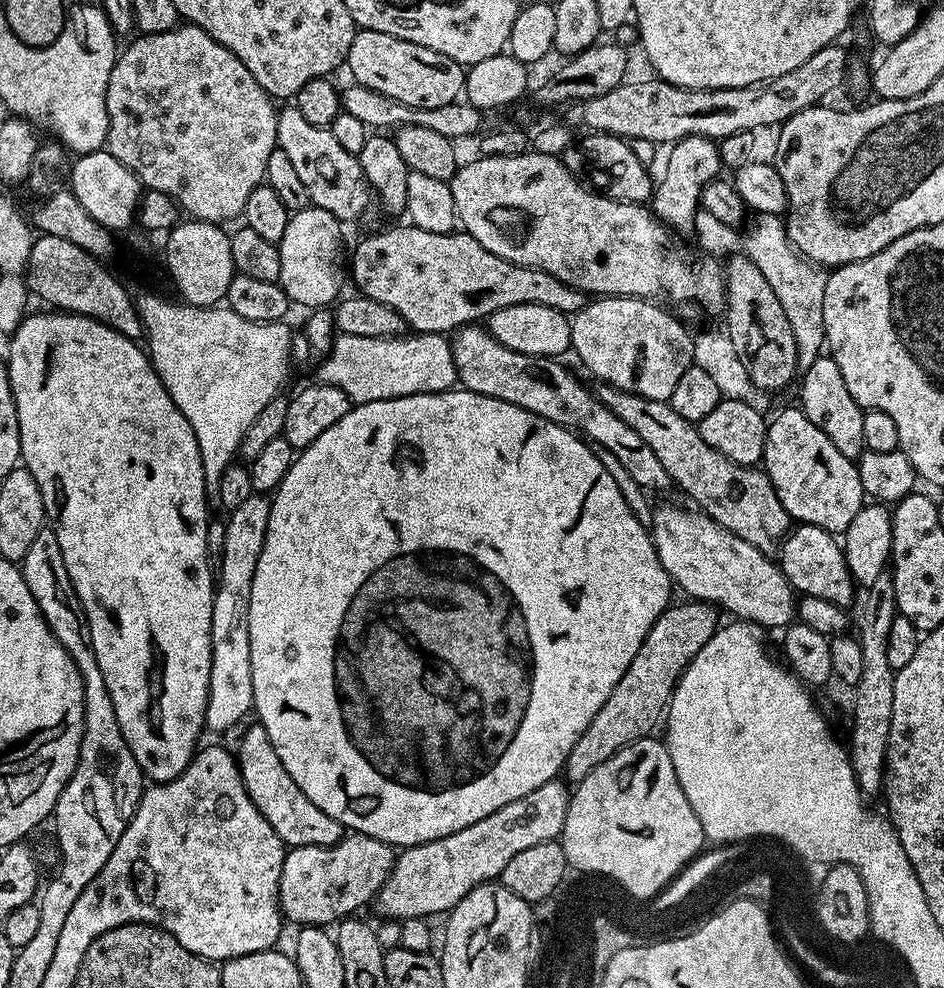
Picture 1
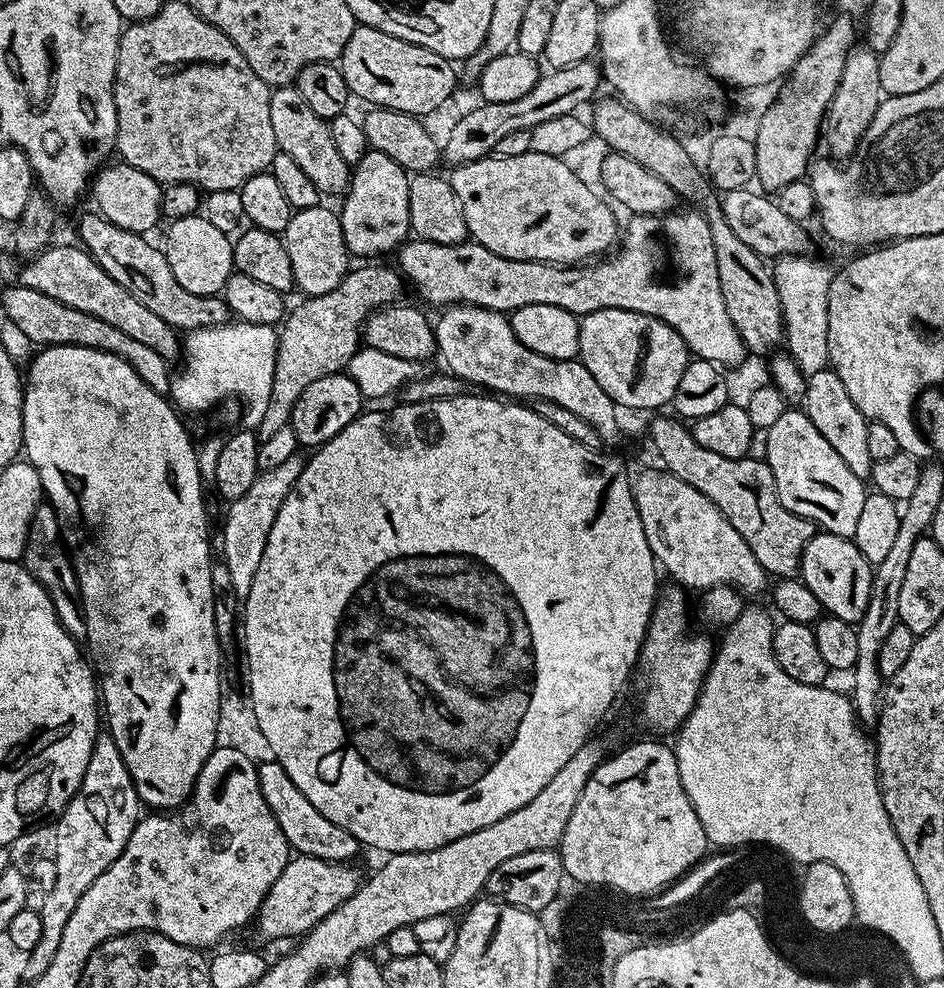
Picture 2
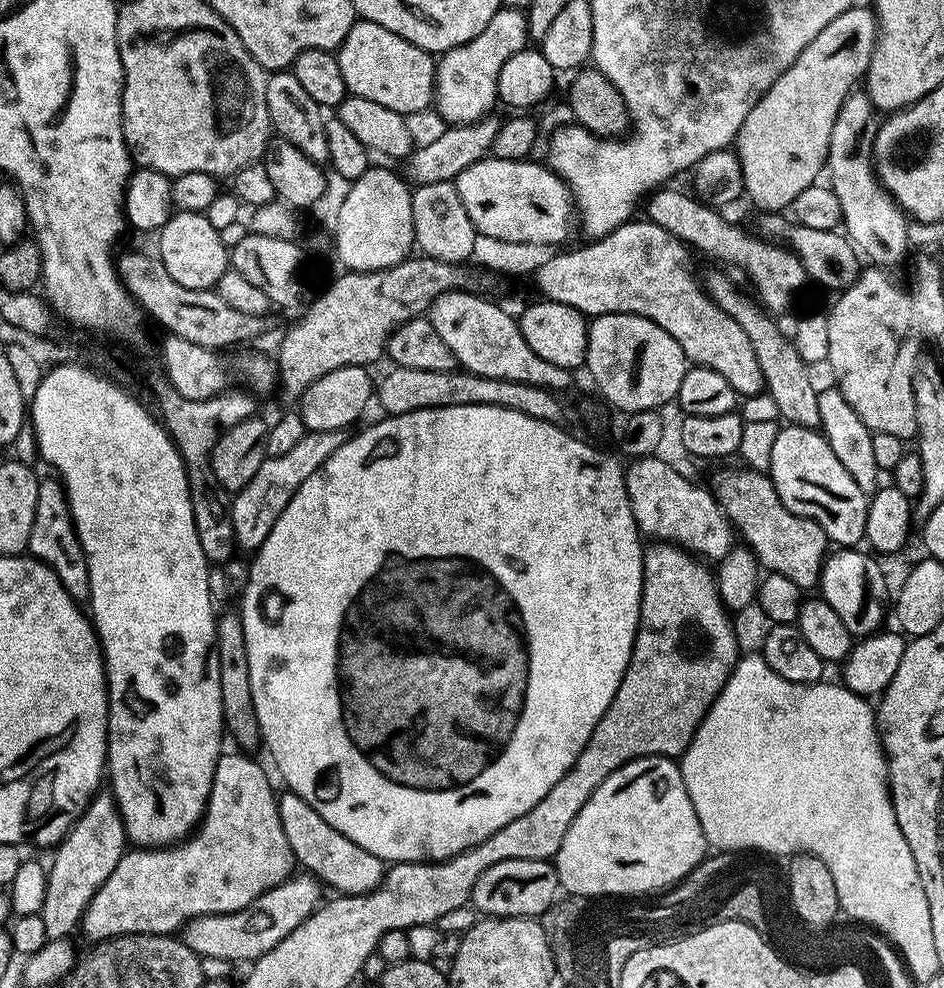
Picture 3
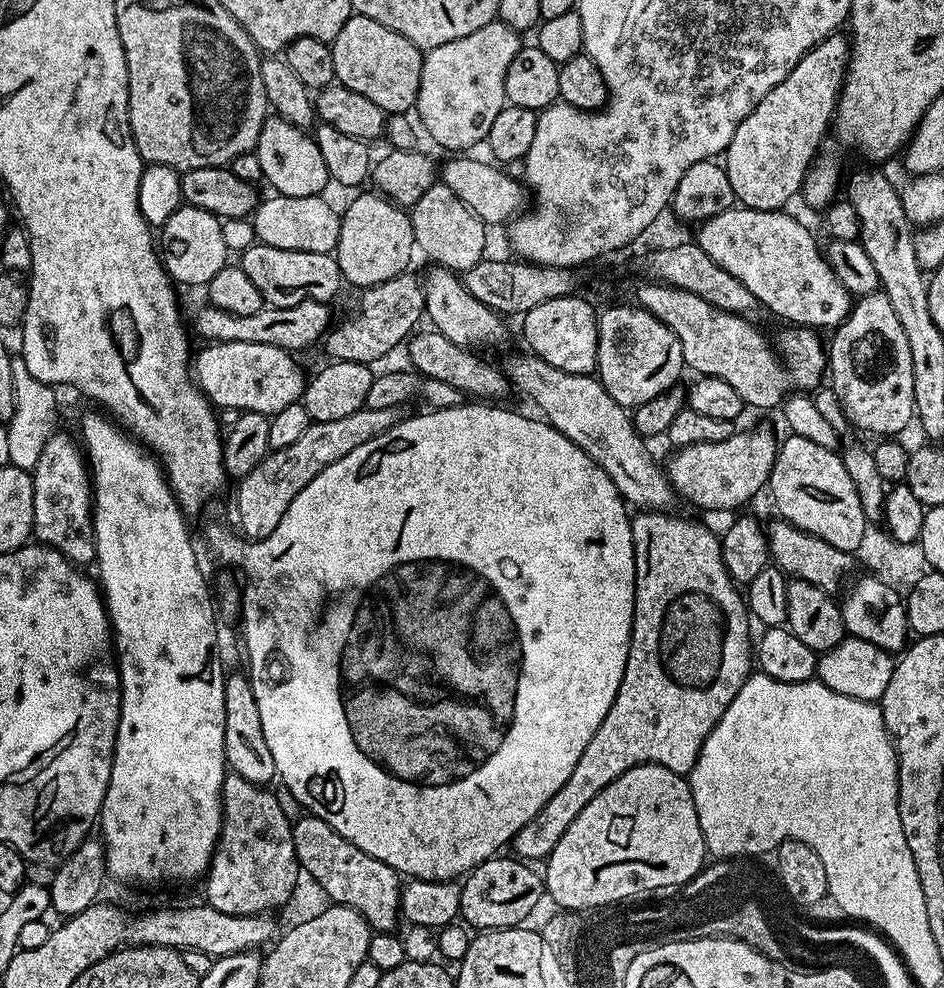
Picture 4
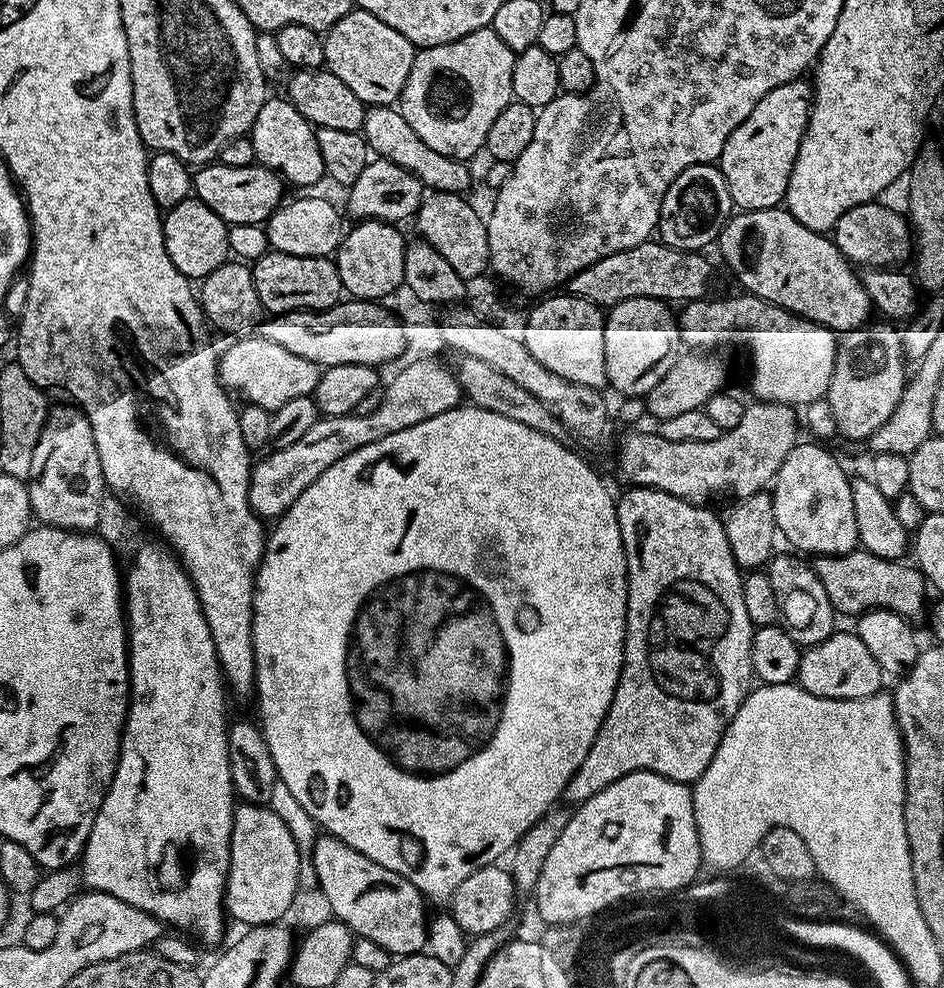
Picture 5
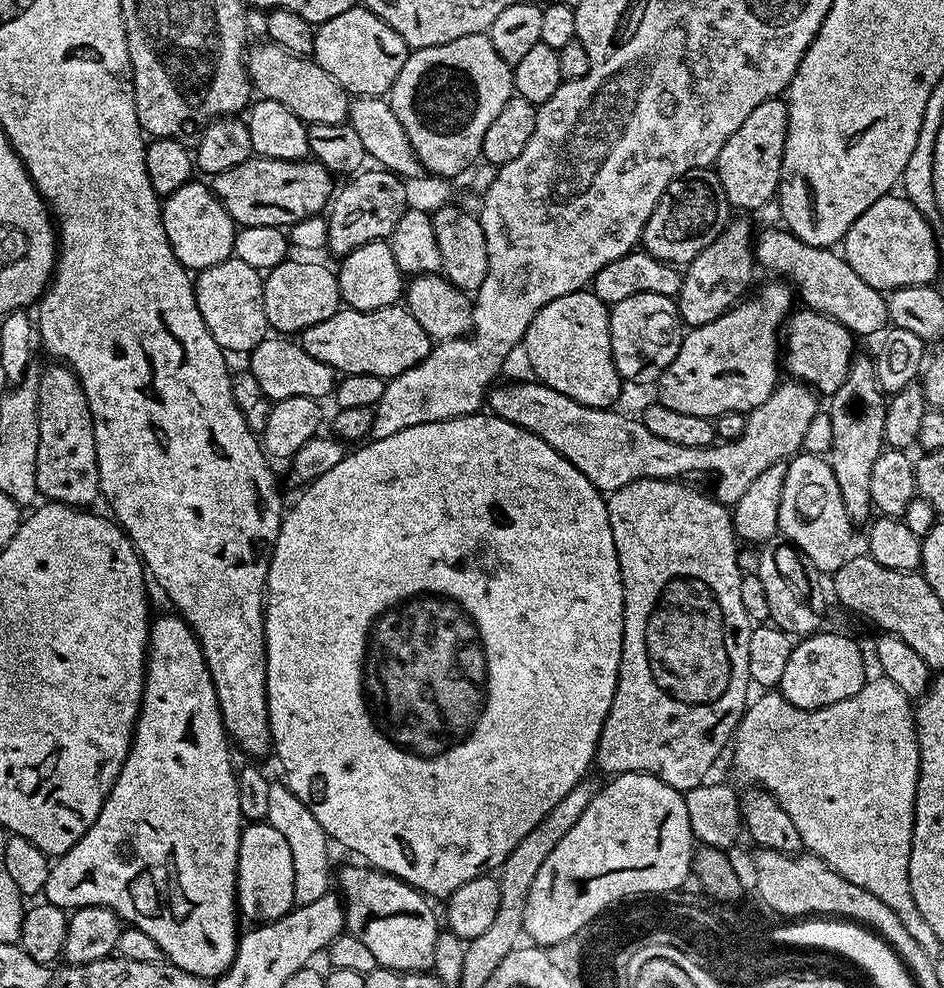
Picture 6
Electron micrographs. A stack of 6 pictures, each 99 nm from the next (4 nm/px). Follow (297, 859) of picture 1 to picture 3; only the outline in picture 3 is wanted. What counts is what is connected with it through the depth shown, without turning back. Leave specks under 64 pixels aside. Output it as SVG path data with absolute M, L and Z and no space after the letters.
M293 874L278 886L266 890L266 894L262 894L242 910L196 916L184 925L182 939L186 946L190 946L190 950L194 950L196 956L222 958L229 960L233 966L239 965L239 960L251 962L274 950L274 946L278 946L278 942L282 942L286 934L290 934L295 928L302 926L306 918L310 918L310 914L321 903L320 891L322 885L315 876Z

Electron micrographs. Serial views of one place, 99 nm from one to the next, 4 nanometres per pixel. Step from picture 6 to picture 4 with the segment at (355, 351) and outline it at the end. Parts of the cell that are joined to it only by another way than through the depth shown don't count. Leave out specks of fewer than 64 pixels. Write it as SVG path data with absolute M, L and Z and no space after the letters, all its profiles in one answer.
M307 300L306 302L298 302L298 306L282 306L281 308L265 306L258 310L258 314L242 314L241 316L235 316L221 308L203 307L196 312L196 328L194 324L194 332L195 335L197 332L204 339L204 342L219 342L221 344L226 342L258 342L266 346L286 348L293 354L300 354L303 348L308 348L311 344L318 343L319 345L325 339L330 325L333 323L332 312L328 309L331 307L323 300Z

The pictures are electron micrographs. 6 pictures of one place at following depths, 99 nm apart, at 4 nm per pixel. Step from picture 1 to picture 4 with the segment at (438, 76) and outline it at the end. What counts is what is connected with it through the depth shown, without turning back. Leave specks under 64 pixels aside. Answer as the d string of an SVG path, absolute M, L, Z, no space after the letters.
M354 14L346 26L338 30L331 45L339 83L370 98L370 102L374 102L374 106L381 108L385 114L408 114L415 109L418 86L422 82L424 52L414 42L382 26L382 22L374 22L374 18Z

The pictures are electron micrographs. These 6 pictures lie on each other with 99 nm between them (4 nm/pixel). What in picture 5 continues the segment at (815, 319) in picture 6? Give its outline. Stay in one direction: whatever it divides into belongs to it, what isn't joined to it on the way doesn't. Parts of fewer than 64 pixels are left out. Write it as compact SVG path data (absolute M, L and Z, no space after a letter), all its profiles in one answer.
M739 295L732 296L729 300L705 298L687 301L681 307L684 309L678 312L681 341L692 350L720 350L716 348L722 347L723 344L741 344L752 359L752 392L757 401L806 406L810 402L825 399L830 390L830 378L834 378L837 333L825 324L815 324L813 320L794 316L777 304L767 304L757 296Z

